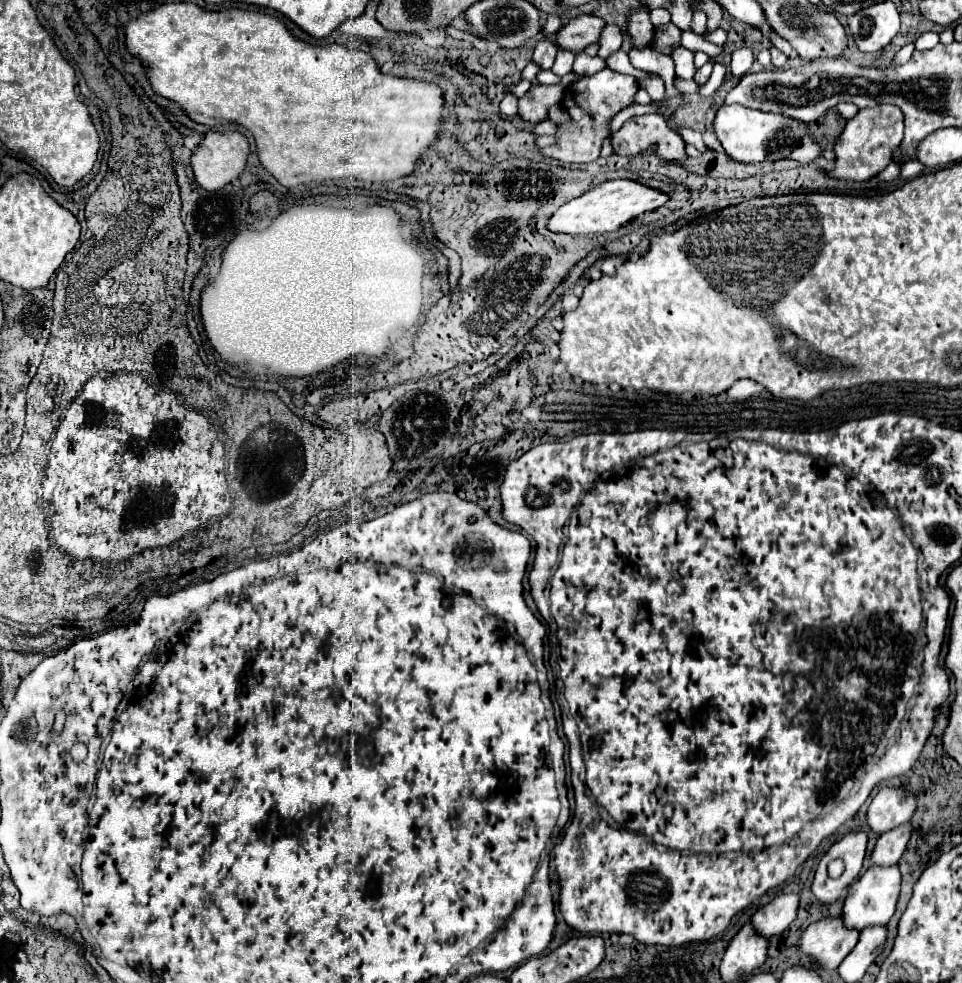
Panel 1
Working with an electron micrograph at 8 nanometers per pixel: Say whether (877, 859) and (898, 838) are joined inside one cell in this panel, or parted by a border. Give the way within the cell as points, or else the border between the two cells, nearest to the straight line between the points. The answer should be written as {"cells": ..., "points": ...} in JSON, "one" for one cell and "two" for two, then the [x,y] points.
{"cells":"one","points":[[891,857]]}

